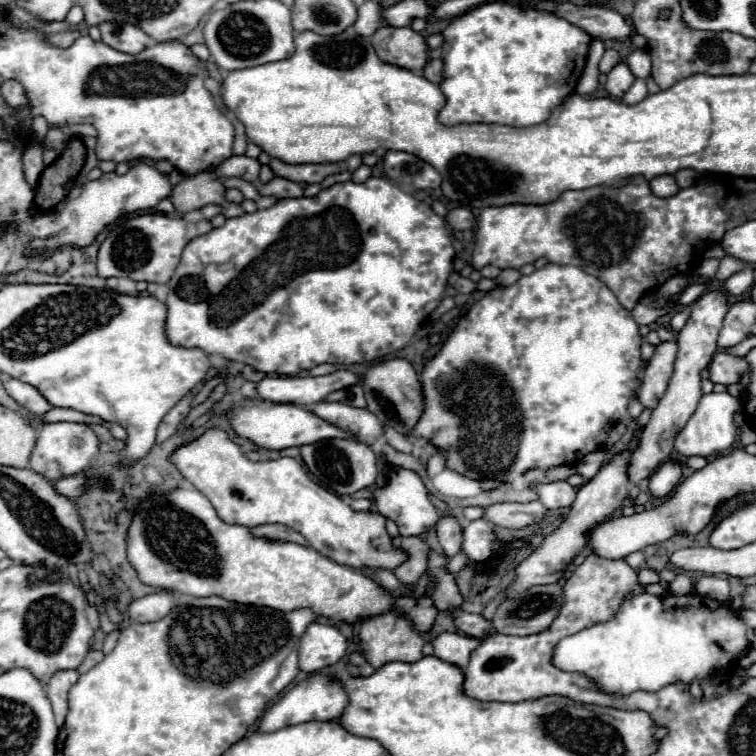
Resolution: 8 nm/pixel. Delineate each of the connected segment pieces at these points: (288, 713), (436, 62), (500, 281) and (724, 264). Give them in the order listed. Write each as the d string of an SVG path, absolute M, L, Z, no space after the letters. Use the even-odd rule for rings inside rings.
M315 674L309 680L303 680L297 686L293 686L291 690L287 690L285 696L281 700L277 700L263 714L263 718L259 720L259 732L277 732L279 728L303 724L309 720L333 720L333 718L341 716L345 706L347 706L347 694L341 688L341 684L337 684L337 680L331 676Z
M437 56L433 60L429 60L429 64L423 70L423 76L433 84L441 84L443 82L443 60Z
M501 270L501 274L495 278L497 286L511 286L519 280L519 270Z
M725 256L725 258L721 260L721 264L719 264L719 270L717 270L717 274L715 274L715 280L725 282L731 274L743 270L743 266L745 266L745 264L743 264L741 260L735 260L735 258L731 258L731 256Z

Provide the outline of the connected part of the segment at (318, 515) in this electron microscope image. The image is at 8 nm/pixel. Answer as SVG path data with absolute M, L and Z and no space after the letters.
M209 430L189 446L175 450L171 460L185 480L209 498L219 518L227 524L241 524L247 528L283 524L305 536L309 546L323 556L357 570L395 570L403 560L407 560L407 552L393 546L393 540L383 526L385 520L379 512L355 512L337 494L315 484L293 458L249 462L225 432Z

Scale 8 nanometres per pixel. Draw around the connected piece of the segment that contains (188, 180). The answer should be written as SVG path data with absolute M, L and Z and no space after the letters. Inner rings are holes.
M213 170L199 172L195 176L185 176L177 186L173 186L171 202L177 212L185 214L207 204L225 204L225 188Z

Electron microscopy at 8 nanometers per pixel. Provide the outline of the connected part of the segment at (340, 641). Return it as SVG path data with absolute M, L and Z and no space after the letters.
M309 624L299 642L299 668L307 674L333 666L345 656L347 642L333 624Z

